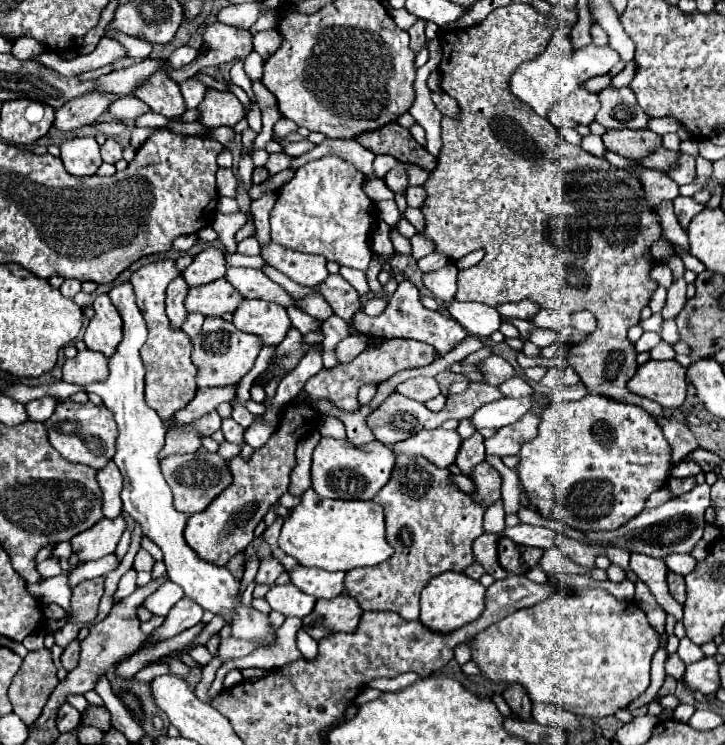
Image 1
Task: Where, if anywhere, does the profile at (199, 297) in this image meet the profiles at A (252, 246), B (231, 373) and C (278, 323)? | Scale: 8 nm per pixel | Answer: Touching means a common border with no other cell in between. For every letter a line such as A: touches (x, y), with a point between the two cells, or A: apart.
A: apart
B: touches (212, 315)
C: touches (237, 305)

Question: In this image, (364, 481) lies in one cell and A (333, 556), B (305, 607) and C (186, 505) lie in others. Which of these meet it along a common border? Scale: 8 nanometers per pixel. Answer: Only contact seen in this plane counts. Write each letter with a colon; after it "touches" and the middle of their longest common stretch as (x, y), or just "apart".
A: touches (338, 498)
B: apart
C: apart

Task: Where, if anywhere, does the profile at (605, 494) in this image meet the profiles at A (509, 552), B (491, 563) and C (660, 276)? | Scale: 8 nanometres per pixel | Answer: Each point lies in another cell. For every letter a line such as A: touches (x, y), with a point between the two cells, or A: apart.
A: apart
B: apart
C: apart

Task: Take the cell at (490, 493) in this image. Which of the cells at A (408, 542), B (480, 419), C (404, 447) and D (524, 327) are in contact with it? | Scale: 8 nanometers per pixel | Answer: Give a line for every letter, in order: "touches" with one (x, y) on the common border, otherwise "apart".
A: touches (477, 502)
B: apart
C: apart
D: apart

